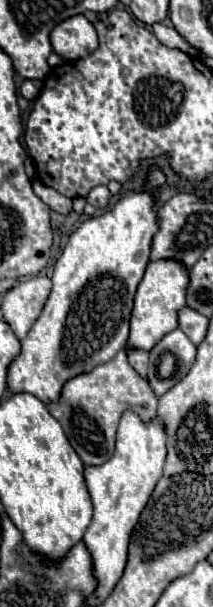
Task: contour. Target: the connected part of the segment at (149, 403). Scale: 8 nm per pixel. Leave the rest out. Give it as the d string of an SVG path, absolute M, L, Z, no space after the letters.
M119 351L111 361L97 365L91 373L81 373L79 377L69 379L61 389L59 401L49 403L47 409L61 423L81 461L85 465L101 465L115 451L115 431L121 413L129 409L149 421L157 413L157 397L149 381L139 377L129 365L125 351Z

